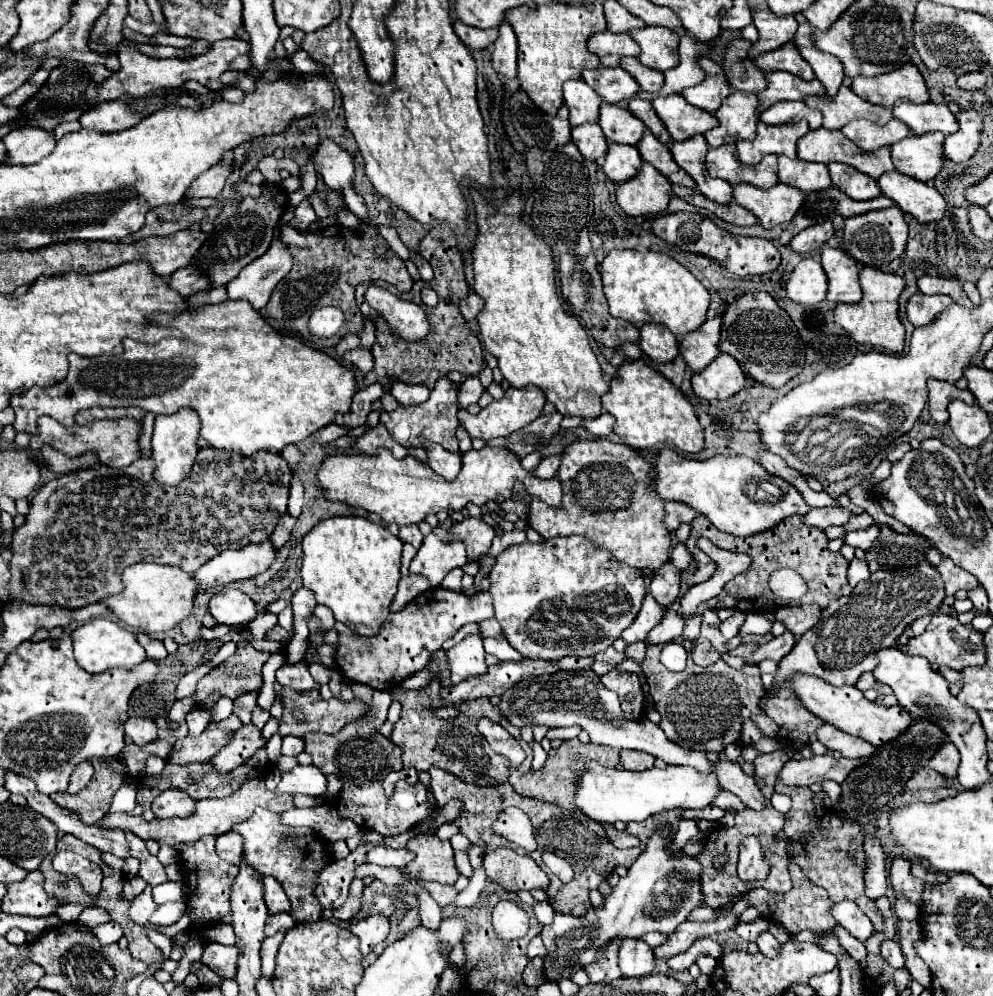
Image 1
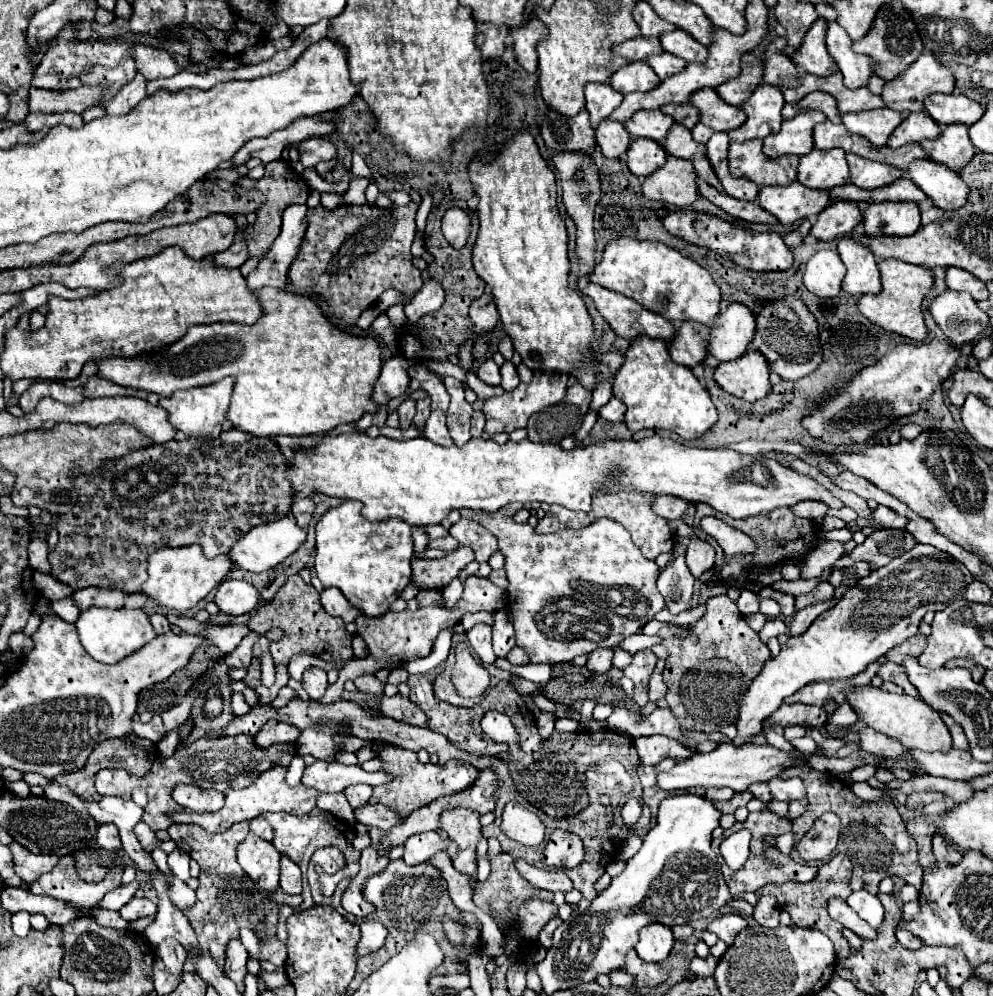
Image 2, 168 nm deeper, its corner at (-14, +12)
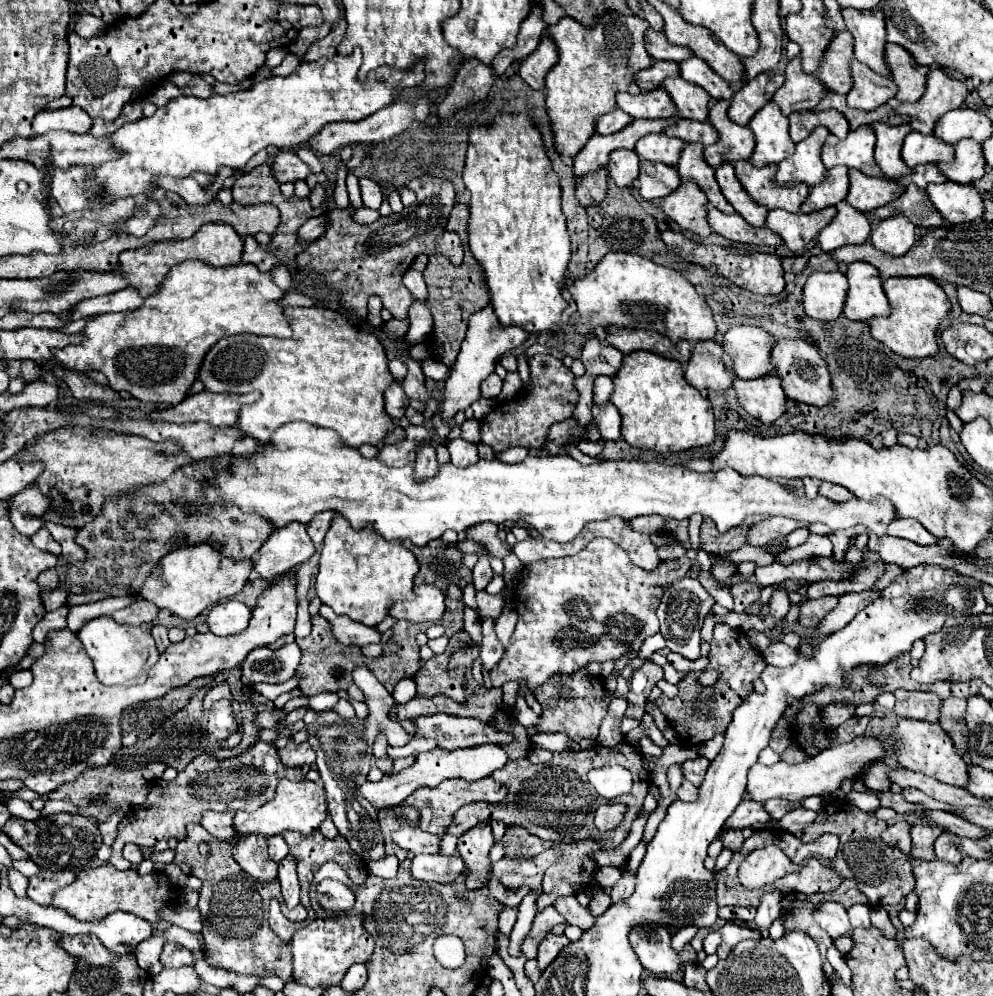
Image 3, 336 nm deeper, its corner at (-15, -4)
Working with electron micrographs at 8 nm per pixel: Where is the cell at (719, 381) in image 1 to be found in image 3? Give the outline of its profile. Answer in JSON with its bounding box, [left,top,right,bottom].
[732,374,788,422]

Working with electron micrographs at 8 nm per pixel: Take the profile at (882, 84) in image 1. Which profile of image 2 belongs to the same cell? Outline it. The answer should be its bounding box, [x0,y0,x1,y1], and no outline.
[881,54,955,110]

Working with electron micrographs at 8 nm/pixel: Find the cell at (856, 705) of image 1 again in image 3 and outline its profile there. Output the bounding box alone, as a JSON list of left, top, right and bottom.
[896,720,968,786]

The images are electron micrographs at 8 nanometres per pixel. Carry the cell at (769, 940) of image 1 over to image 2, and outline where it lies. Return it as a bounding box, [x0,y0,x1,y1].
[753,896,779,928]

